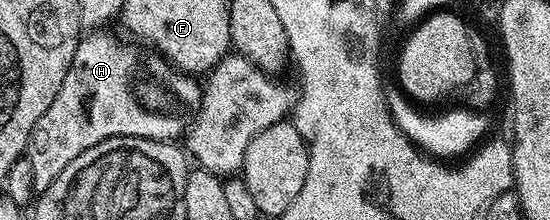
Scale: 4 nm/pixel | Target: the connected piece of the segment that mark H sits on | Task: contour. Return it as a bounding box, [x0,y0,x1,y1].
[27,30,199,191]

